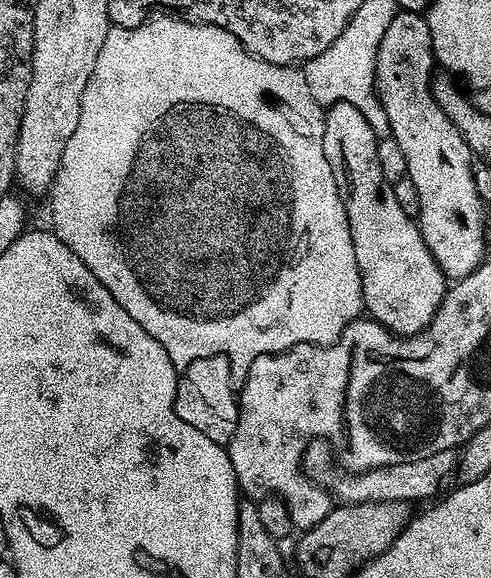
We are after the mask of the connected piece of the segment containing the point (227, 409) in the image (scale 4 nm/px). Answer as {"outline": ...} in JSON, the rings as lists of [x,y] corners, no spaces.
{"outline":[[[226,355],[201,357],[182,368],[173,392],[177,417],[181,417],[185,425],[193,425],[193,429],[205,433],[205,437],[214,443],[226,445],[231,442],[239,420],[239,400],[236,384],[231,378],[231,363]]]}

